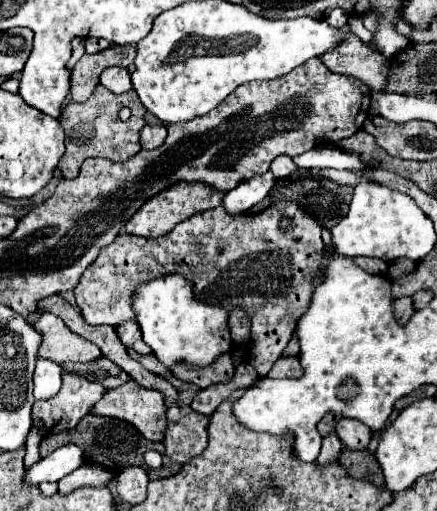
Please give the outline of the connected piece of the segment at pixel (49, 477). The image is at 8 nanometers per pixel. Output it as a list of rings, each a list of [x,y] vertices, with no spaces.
[[[62,446],[54,450],[50,456],[42,458],[42,462],[36,462],[34,468],[26,470],[26,480],[30,484],[58,482],[60,478],[74,472],[82,464],[84,464],[84,456],[78,446]]]

